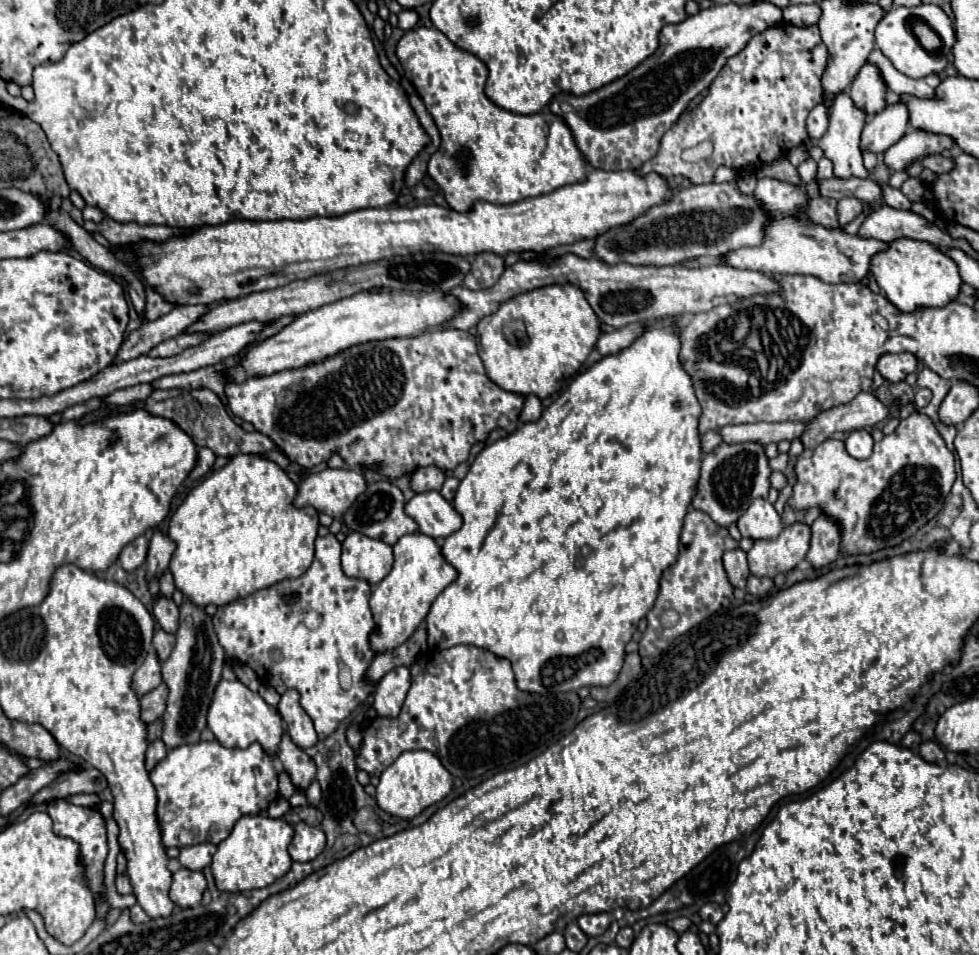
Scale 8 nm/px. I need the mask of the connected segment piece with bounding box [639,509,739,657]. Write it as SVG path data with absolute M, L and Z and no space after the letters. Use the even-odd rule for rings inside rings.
M689 511L685 515L683 523L683 533L681 533L681 543L679 543L679 559L667 567L661 575L661 589L655 607L647 613L647 629L639 641L639 655L641 657L655 657L661 655L669 643L687 633L691 627L713 615L725 605L733 601L733 587L725 575L721 557L725 551L737 549L739 543L731 539L725 527L719 527L707 513L703 511ZM667 609L675 609L679 613L679 621L675 627L665 627L661 623L661 615Z

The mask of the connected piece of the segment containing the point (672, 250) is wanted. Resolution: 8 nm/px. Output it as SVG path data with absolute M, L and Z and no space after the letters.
M709 183L709 185L691 185L677 193L673 201L667 201L659 207L653 207L645 215L637 217L633 223L625 227L615 227L597 237L595 253L609 265L615 263L631 263L631 265L675 265L693 257L715 257L723 255L723 251L731 251L731 247L747 247L759 243L759 231L763 231L763 211L759 211L759 203L755 199L743 195L735 183Z

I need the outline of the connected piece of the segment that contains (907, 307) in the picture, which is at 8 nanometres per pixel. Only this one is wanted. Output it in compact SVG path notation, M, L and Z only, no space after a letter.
M907 237L893 239L887 243L887 249L875 253L871 257L869 271L873 273L885 297L903 313L911 313L919 307L943 307L957 297L961 285L957 263L949 255L927 241Z

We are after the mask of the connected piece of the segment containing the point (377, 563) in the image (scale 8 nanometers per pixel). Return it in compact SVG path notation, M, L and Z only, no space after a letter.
M349 533L343 541L341 567L347 577L357 577L369 585L377 585L391 571L393 549L377 539Z

